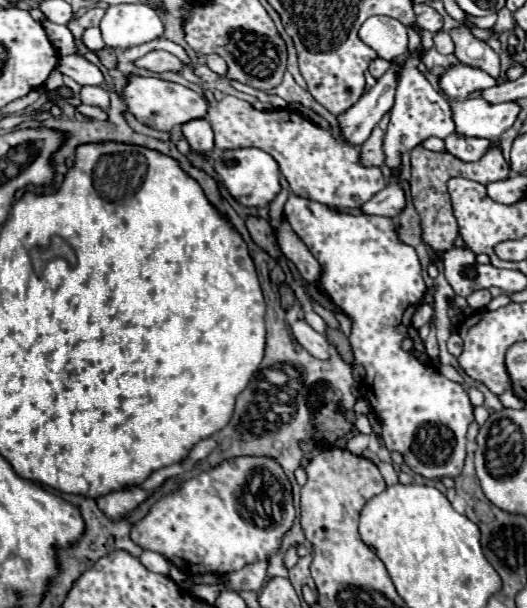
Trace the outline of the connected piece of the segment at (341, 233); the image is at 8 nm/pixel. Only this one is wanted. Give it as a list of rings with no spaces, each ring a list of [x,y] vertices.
[[[291,193],[285,203],[285,219],[299,235],[299,239],[307,245],[307,249],[313,253],[313,257],[321,263],[323,291],[331,297],[333,305],[339,307],[351,319],[349,343],[353,347],[355,361],[365,367],[363,397],[381,421],[381,435],[385,439],[387,449],[391,453],[401,453],[405,465],[409,465],[415,473],[427,479],[455,479],[463,469],[467,445],[465,433],[469,423],[473,421],[473,405],[469,401],[467,389],[455,381],[449,381],[447,377],[437,373],[435,367],[421,363],[415,355],[401,349],[401,343],[407,337],[405,331],[411,325],[411,317],[415,309],[423,303],[427,289],[421,277],[421,263],[415,249],[399,241],[393,219],[389,217],[341,213],[329,205],[299,197],[295,193]]]

